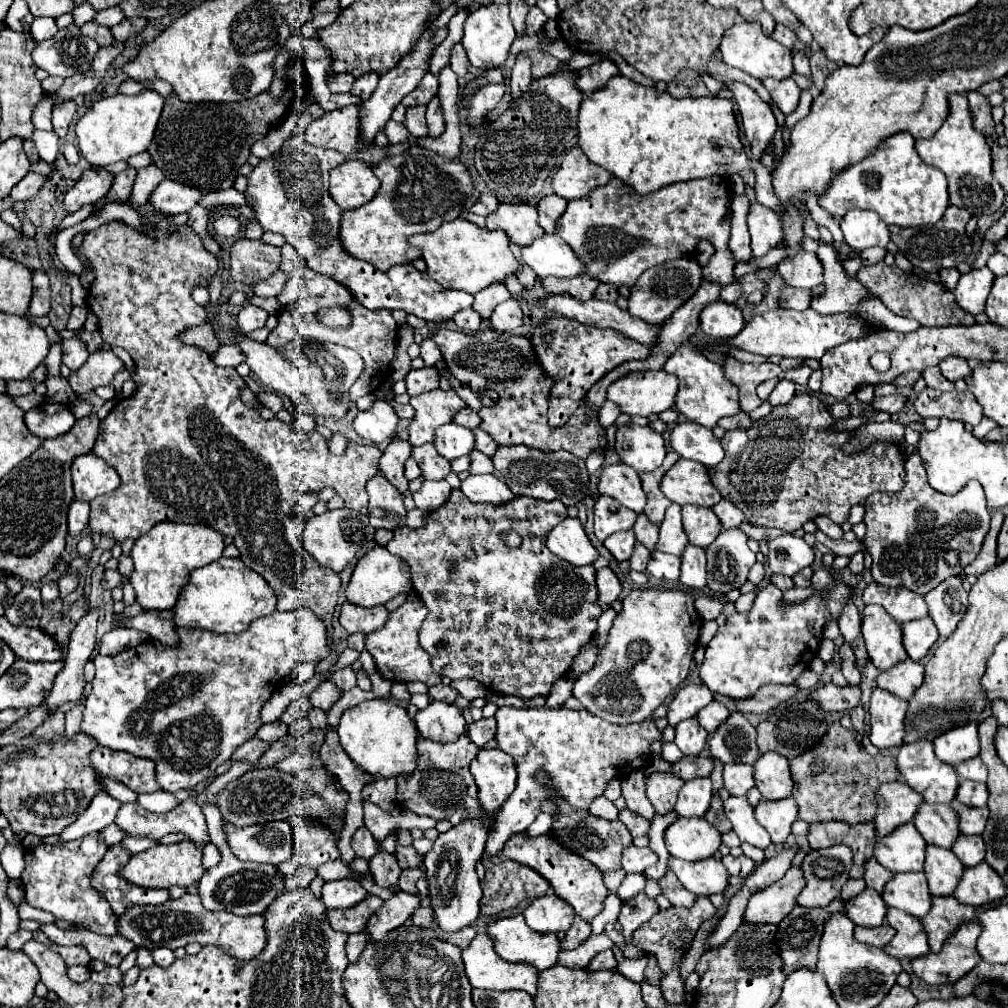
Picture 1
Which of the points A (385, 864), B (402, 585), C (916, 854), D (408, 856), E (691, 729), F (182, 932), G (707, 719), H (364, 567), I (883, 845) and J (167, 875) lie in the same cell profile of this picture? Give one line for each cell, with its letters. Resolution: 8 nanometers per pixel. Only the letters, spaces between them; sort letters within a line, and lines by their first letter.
A
B H
C I
D
E
F
G
J

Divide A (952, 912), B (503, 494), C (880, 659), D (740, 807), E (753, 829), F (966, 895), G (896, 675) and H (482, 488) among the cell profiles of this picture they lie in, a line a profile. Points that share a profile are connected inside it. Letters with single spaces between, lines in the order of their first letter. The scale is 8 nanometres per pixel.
A
B H
C
D E
F
G

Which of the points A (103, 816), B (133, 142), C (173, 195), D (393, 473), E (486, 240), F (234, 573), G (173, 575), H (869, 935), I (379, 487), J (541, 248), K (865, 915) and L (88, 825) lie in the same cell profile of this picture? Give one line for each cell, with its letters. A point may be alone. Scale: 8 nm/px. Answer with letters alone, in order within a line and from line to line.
A L
B
C
D
E
F
G
H
I
J
K

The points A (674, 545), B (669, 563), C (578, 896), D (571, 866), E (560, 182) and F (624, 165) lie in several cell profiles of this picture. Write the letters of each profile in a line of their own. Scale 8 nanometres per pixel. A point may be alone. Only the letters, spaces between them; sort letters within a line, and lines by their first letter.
A
B
C D
E
F

